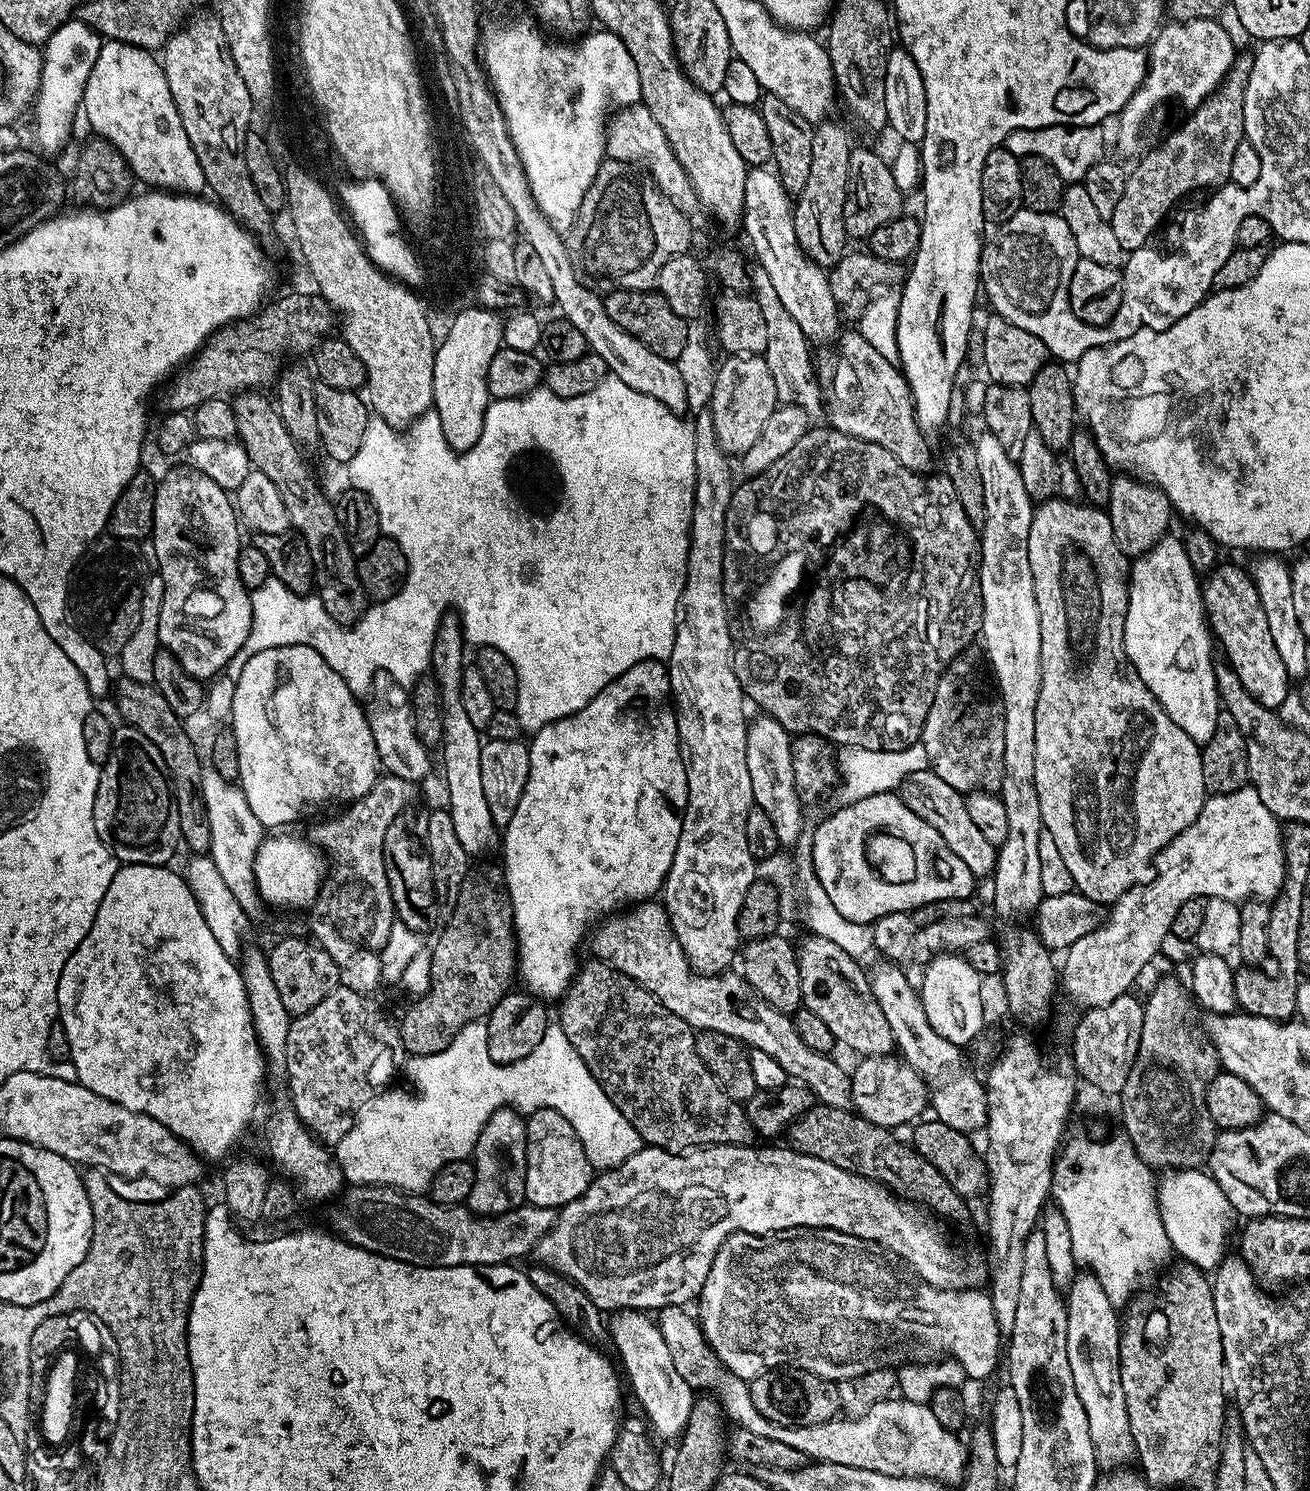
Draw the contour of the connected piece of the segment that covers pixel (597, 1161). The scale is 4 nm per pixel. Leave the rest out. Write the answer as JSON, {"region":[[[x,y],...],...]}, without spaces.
{"region":[[[479,1023],[465,1024],[464,1029],[450,1042],[450,1046],[446,1046],[446,1050],[442,1050],[438,1054],[430,1054],[429,1056],[412,1056],[409,1059],[408,1076],[412,1079],[413,1086],[416,1087],[416,1093],[413,1096],[408,1092],[384,1090],[373,1096],[363,1108],[355,1113],[350,1130],[334,1145],[334,1155],[340,1165],[340,1172],[349,1185],[380,1184],[383,1188],[399,1188],[402,1192],[411,1192],[413,1194],[427,1193],[431,1186],[431,1180],[447,1163],[454,1162],[455,1160],[467,1160],[475,1153],[478,1134],[482,1130],[482,1126],[486,1126],[490,1114],[494,1114],[498,1109],[511,1104],[515,1105],[524,1114],[531,1114],[537,1108],[553,1108],[554,1110],[558,1110],[558,1114],[562,1114],[562,1118],[566,1118],[566,1122],[570,1122],[570,1126],[574,1126],[578,1138],[584,1144],[586,1158],[592,1163],[593,1169],[607,1170],[617,1168],[622,1162],[626,1162],[626,1158],[630,1158],[635,1152],[640,1151],[642,1141],[638,1130],[634,1130],[634,1126],[620,1113],[618,1106],[614,1106],[614,1102],[610,1102],[610,1098],[604,1093],[604,1087],[594,1078],[594,1074],[586,1066],[586,1062],[578,1054],[578,1050],[574,1050],[570,1038],[566,1038],[566,1034],[561,1030],[559,1023],[549,1023],[546,1034],[542,1034],[542,1042],[538,1042],[538,1046],[534,1046],[534,1050],[530,1055],[518,1062],[514,1062],[511,1066],[495,1064],[492,1061],[488,1053],[488,1029],[483,1023]]]}

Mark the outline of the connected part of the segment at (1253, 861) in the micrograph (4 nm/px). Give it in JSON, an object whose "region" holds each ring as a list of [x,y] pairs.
{"region":[[[1251,786],[1240,788],[1236,792],[1230,794],[1222,794],[1217,792],[1209,795],[1205,799],[1200,817],[1190,826],[1186,826],[1186,830],[1182,830],[1182,834],[1175,836],[1169,844],[1165,846],[1159,854],[1156,855],[1154,861],[1154,872],[1156,868],[1156,877],[1149,884],[1145,882],[1137,883],[1135,888],[1128,889],[1115,904],[1111,905],[1110,911],[1107,913],[1106,919],[1100,927],[1096,928],[1090,934],[1086,934],[1086,938],[1078,938],[1078,942],[1074,942],[1063,953],[1064,964],[1062,960],[1062,988],[1068,991],[1068,996],[1076,1004],[1081,1004],[1081,1009],[1087,1010],[1097,1008],[1098,1006],[1106,1006],[1106,1002],[1114,1002],[1114,998],[1119,996],[1127,996],[1133,991],[1138,974],[1142,970],[1142,966],[1146,966],[1146,962],[1150,962],[1150,958],[1154,958],[1161,951],[1160,948],[1164,944],[1164,939],[1169,939],[1172,931],[1172,923],[1178,914],[1178,910],[1182,906],[1182,902],[1190,902],[1197,898],[1207,898],[1217,896],[1218,898],[1226,898],[1237,902],[1247,901],[1249,898],[1255,898],[1257,901],[1271,902],[1276,899],[1276,895],[1280,893],[1280,887],[1284,884],[1284,875],[1286,874],[1286,862],[1284,861],[1284,838],[1282,835],[1281,821],[1266,808],[1265,803],[1259,798],[1255,789]]]}

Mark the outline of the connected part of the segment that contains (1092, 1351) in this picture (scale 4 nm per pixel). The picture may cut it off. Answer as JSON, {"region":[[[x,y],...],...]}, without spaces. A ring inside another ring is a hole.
{"region":[[[1089,1272],[1079,1273],[1074,1283],[1066,1290],[1068,1317],[1066,1318],[1066,1352],[1070,1358],[1070,1372],[1074,1374],[1074,1384],[1078,1390],[1078,1398],[1082,1398],[1082,1406],[1086,1410],[1086,1422],[1090,1422],[1090,1438],[1094,1442],[1096,1462],[1101,1469],[1116,1470],[1128,1459],[1133,1459],[1134,1449],[1130,1422],[1126,1414],[1126,1402],[1122,1394],[1120,1381],[1120,1326],[1121,1317],[1118,1308],[1106,1298],[1106,1290],[1102,1289],[1098,1278]]]}

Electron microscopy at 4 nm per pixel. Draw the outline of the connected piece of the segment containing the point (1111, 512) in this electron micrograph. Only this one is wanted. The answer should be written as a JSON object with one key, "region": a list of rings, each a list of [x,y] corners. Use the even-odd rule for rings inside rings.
{"region":[[[1116,474],[1110,486],[1110,502],[1106,505],[1114,538],[1125,557],[1135,558],[1154,547],[1169,531],[1168,523],[1174,517],[1174,509],[1168,495],[1155,484],[1145,482],[1132,474]]]}

